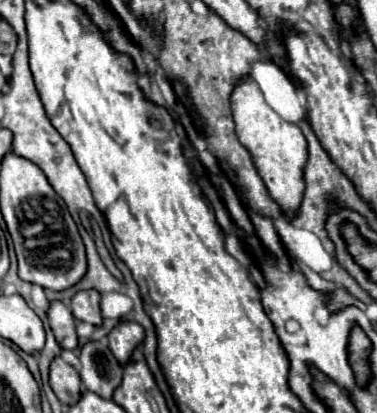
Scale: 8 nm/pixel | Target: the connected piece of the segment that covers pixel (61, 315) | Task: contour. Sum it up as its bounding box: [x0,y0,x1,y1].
[48,301,78,349]

